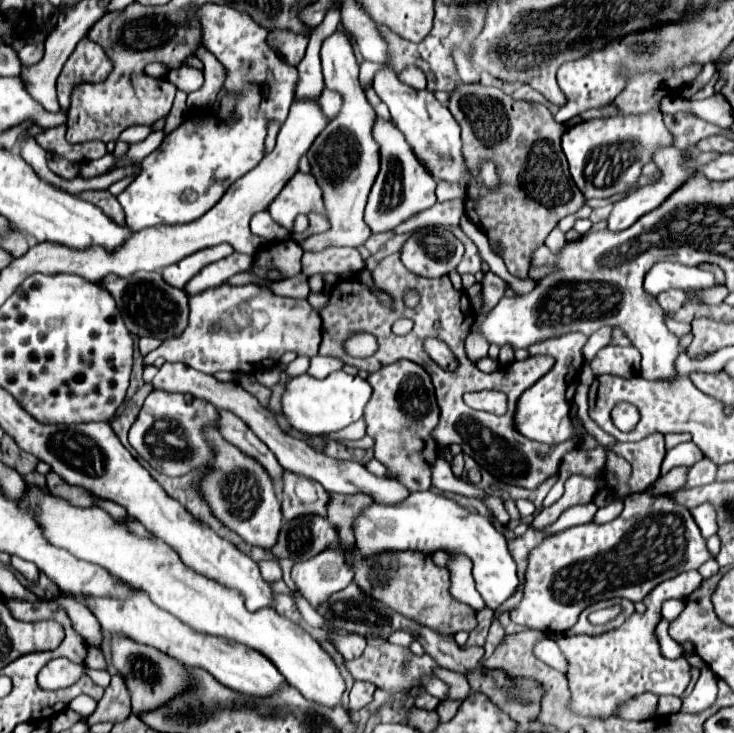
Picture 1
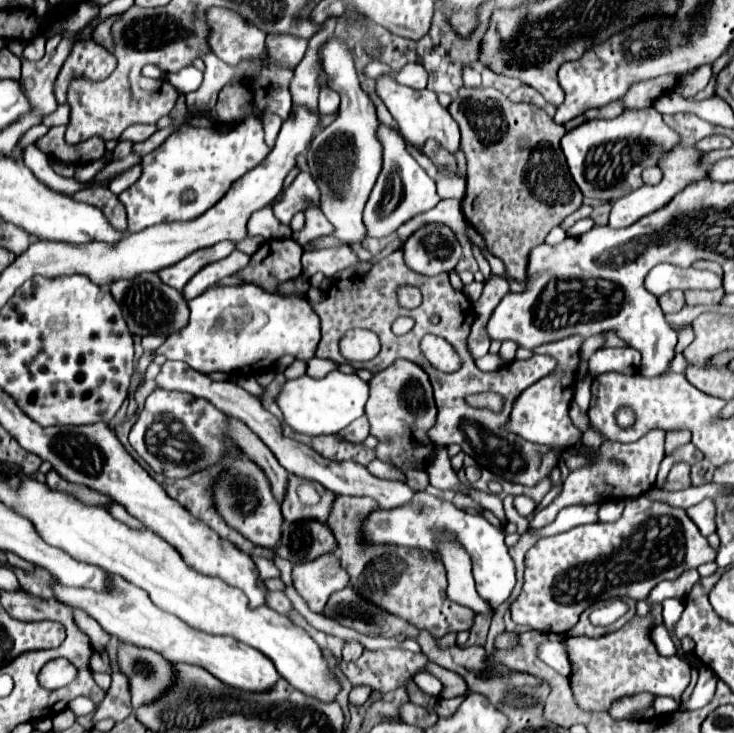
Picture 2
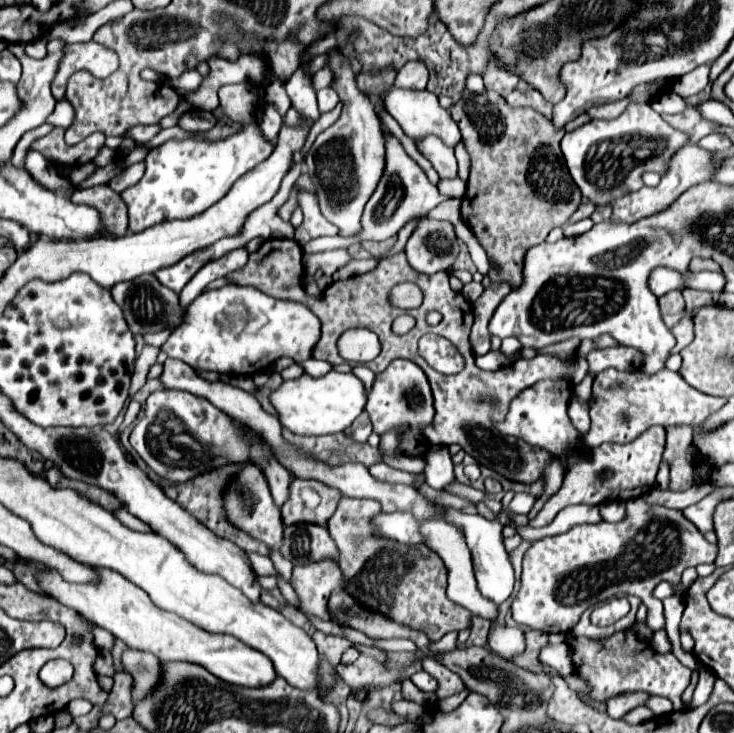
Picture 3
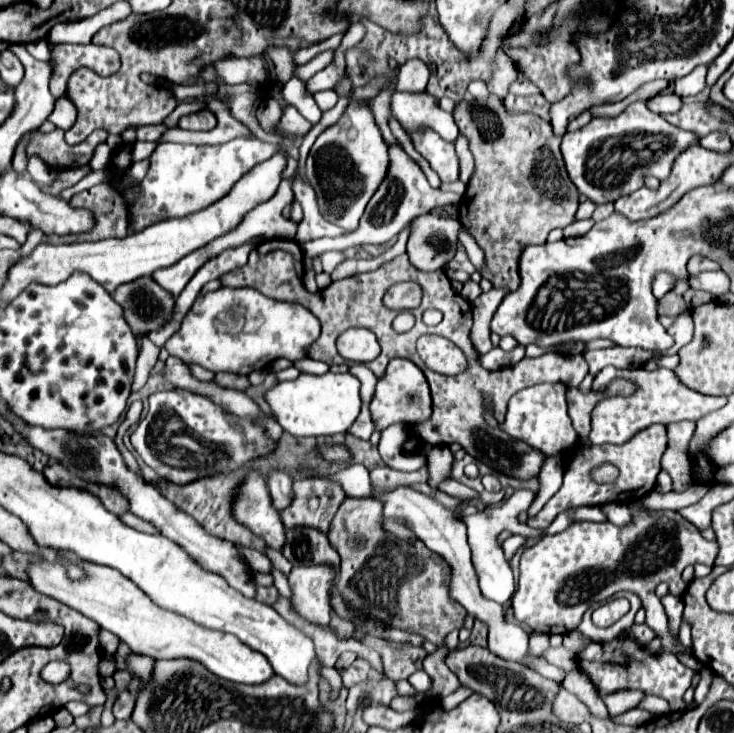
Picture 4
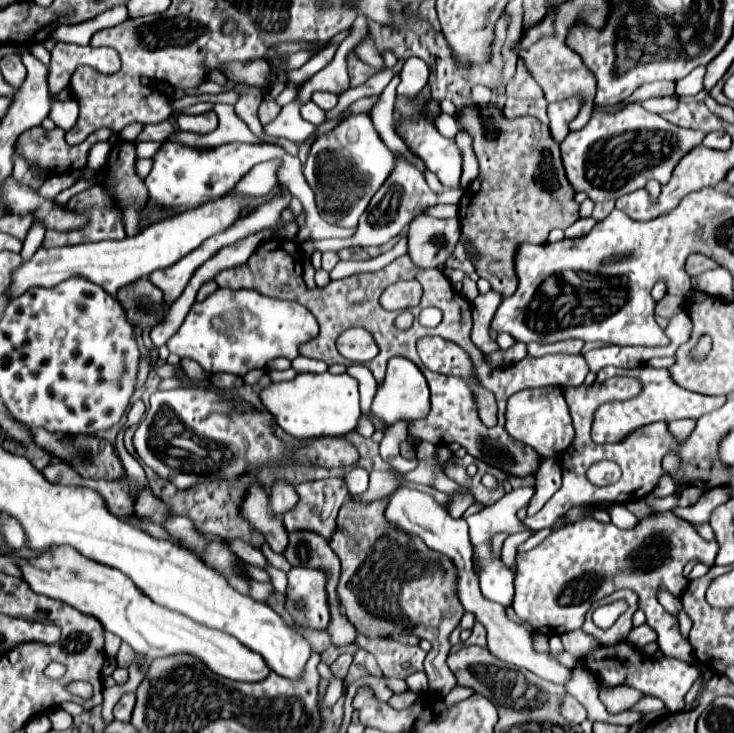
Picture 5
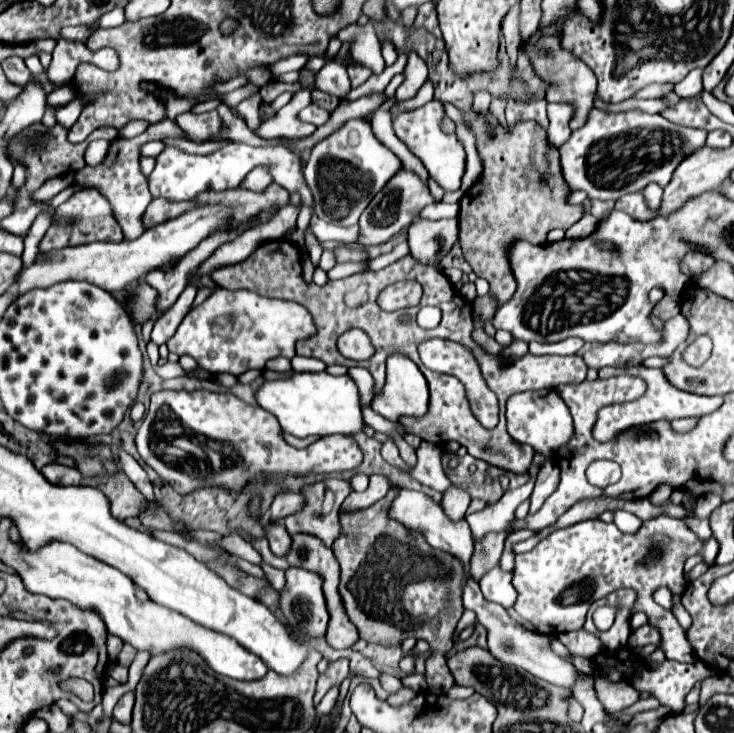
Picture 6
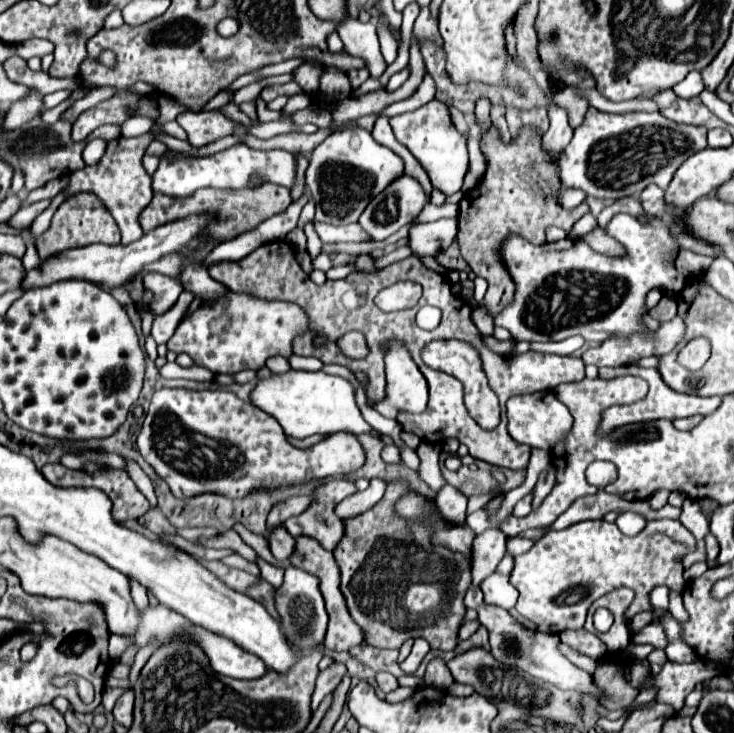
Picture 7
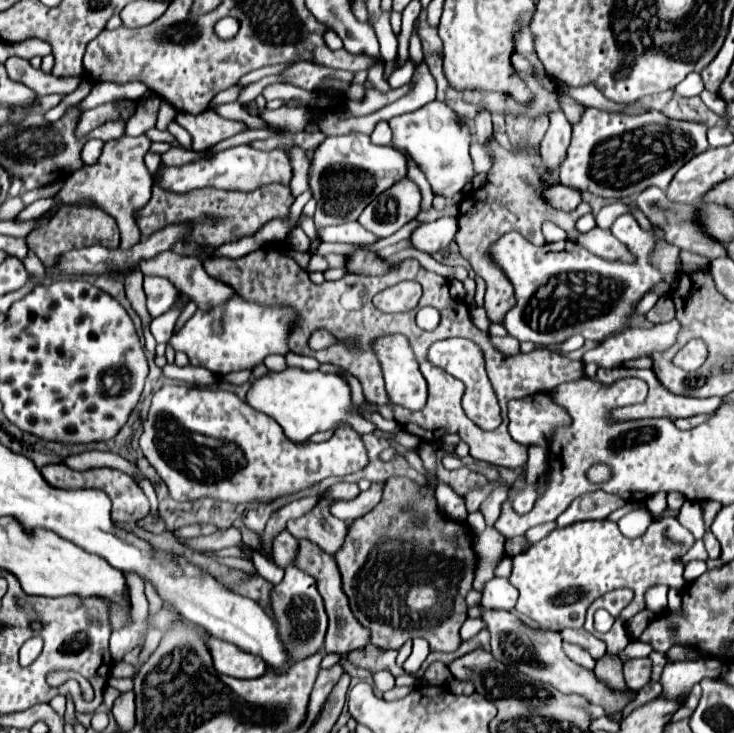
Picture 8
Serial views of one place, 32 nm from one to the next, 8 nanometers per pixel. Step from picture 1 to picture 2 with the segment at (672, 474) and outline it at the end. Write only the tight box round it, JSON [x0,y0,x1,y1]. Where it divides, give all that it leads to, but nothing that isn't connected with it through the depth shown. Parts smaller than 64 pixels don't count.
[664,462,690,490]

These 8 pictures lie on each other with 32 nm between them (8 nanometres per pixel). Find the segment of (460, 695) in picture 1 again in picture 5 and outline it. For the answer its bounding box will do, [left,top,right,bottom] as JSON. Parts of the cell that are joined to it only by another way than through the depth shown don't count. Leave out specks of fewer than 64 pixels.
[330,500,464,696]

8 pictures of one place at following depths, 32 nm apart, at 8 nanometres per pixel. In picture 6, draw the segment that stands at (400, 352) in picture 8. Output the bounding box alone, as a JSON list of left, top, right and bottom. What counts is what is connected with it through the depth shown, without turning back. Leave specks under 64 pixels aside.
[372,352,428,420]

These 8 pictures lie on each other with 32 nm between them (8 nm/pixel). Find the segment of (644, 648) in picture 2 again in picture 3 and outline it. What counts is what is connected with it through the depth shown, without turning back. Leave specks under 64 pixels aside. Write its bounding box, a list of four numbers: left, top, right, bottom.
[572,630,692,710]

